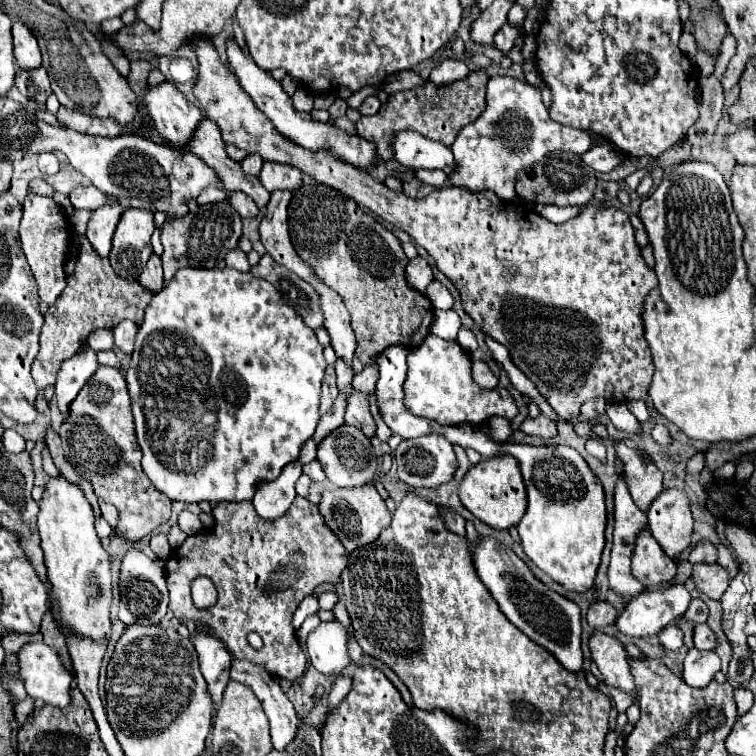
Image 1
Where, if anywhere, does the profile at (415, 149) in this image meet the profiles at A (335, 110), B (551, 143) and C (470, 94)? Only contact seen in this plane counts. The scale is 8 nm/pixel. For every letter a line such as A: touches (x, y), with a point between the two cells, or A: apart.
A: apart
B: touches (453, 158)
C: touches (418, 133)

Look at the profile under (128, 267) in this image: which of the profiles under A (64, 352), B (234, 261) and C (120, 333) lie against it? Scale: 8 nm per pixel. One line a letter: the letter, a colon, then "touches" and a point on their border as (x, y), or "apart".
A: touches (116, 273)
B: apart
C: apart

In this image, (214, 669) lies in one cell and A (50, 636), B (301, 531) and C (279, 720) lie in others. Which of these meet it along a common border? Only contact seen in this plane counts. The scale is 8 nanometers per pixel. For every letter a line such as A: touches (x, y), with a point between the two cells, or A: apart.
A: apart
B: touches (217, 640)
C: touches (229, 669)

